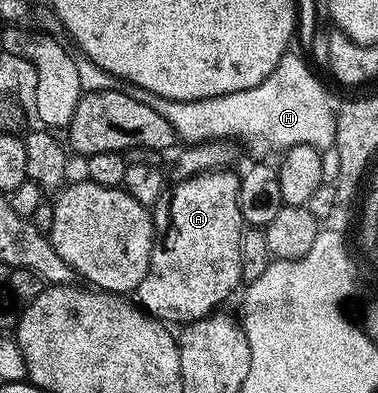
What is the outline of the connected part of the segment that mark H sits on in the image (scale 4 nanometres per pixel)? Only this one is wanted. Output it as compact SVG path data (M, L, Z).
M285 52L278 66L274 66L274 70L265 80L258 82L258 86L214 98L171 100L129 83L125 83L122 90L137 102L150 106L150 110L162 114L162 118L166 118L166 122L170 122L176 131L177 137L181 141L188 140L184 142L189 145L225 142L233 136L260 152L272 152L275 148L287 150L294 146L312 146L312 124L316 108L324 106L316 102L328 102L320 90L325 81L313 71L304 56L295 56L294 52Z

